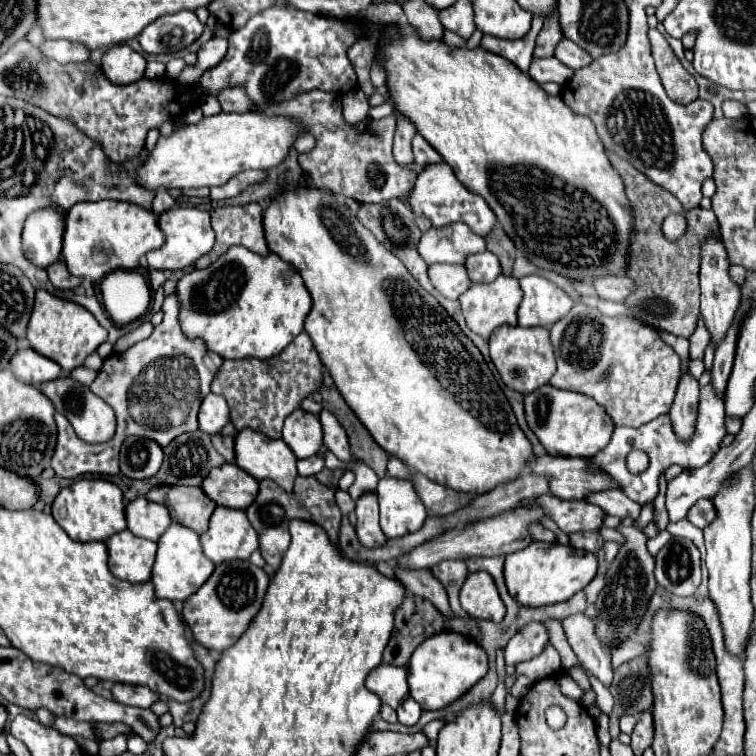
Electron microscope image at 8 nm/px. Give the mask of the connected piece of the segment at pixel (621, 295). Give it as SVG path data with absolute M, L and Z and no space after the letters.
M613 275L613 277L593 279L593 287L601 299L623 303L625 297L635 289L635 283L625 275Z

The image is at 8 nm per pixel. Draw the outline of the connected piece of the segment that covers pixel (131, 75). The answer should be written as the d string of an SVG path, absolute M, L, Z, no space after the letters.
M119 43L105 51L101 59L101 71L115 85L129 85L143 77L145 59L127 43Z

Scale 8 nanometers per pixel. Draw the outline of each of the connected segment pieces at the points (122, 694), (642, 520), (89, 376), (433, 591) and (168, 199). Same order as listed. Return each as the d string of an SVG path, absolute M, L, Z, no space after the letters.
M117 683L111 691L113 691L115 701L119 701L123 705L133 705L133 707L145 707L145 709L149 709L155 701L161 699L159 693L153 693L143 685L139 687L139 685L121 685L121 683Z
M647 503L642 507L639 518L634 522L634 526L642 529L653 520L654 509L653 503Z
M85 366L77 367L73 369L73 373L69 373L69 377L81 385L89 387L97 376L97 372L91 369L85 369Z
M395 569L395 577L405 585L407 591L413 595L429 599L447 619L453 619L455 613L449 607L449 597L445 593L445 587L441 581L437 581L429 569L419 569L419 571L409 571L409 569Z
M161 189L161 191L157 191L157 195L153 199L153 213L161 215L161 213L169 211L173 205L175 205L175 199L165 189Z

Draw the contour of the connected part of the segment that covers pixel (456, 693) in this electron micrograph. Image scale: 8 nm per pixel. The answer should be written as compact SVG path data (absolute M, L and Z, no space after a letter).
M441 631L423 641L409 659L409 693L423 711L437 711L463 697L487 673L487 653L467 635Z

